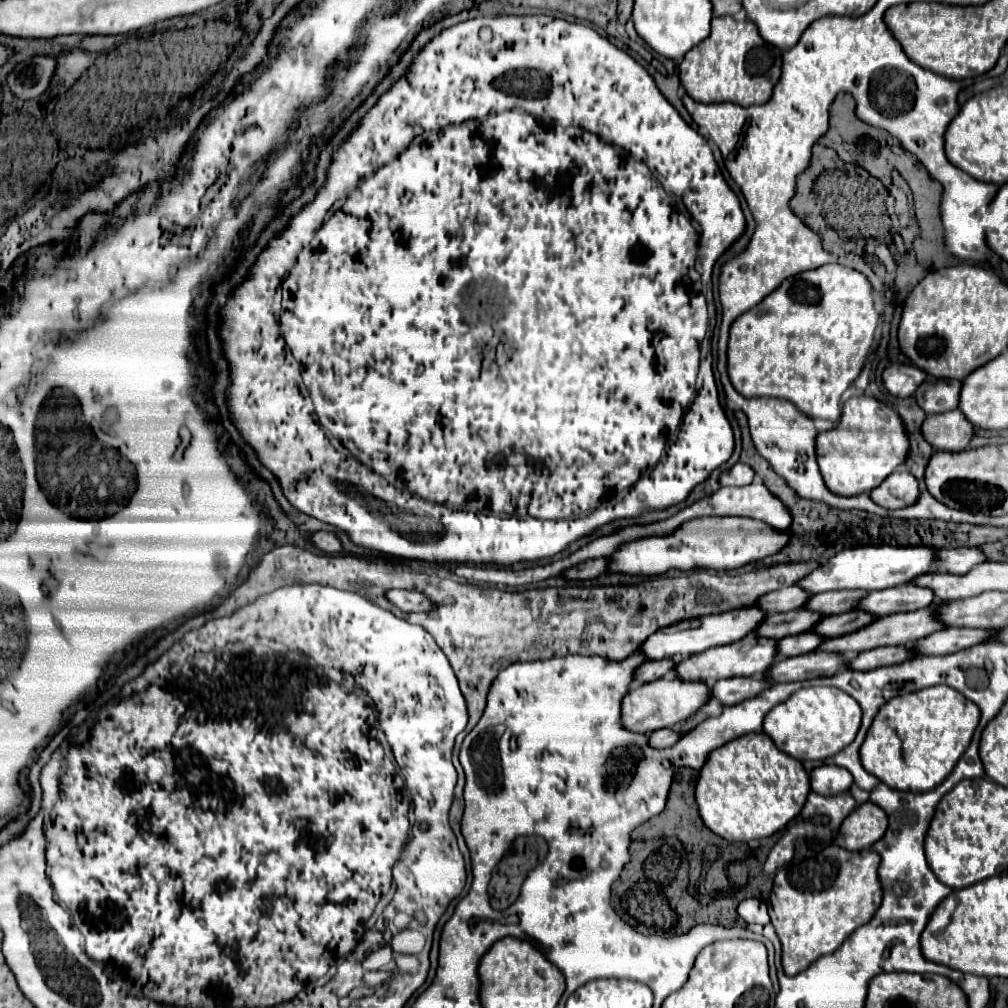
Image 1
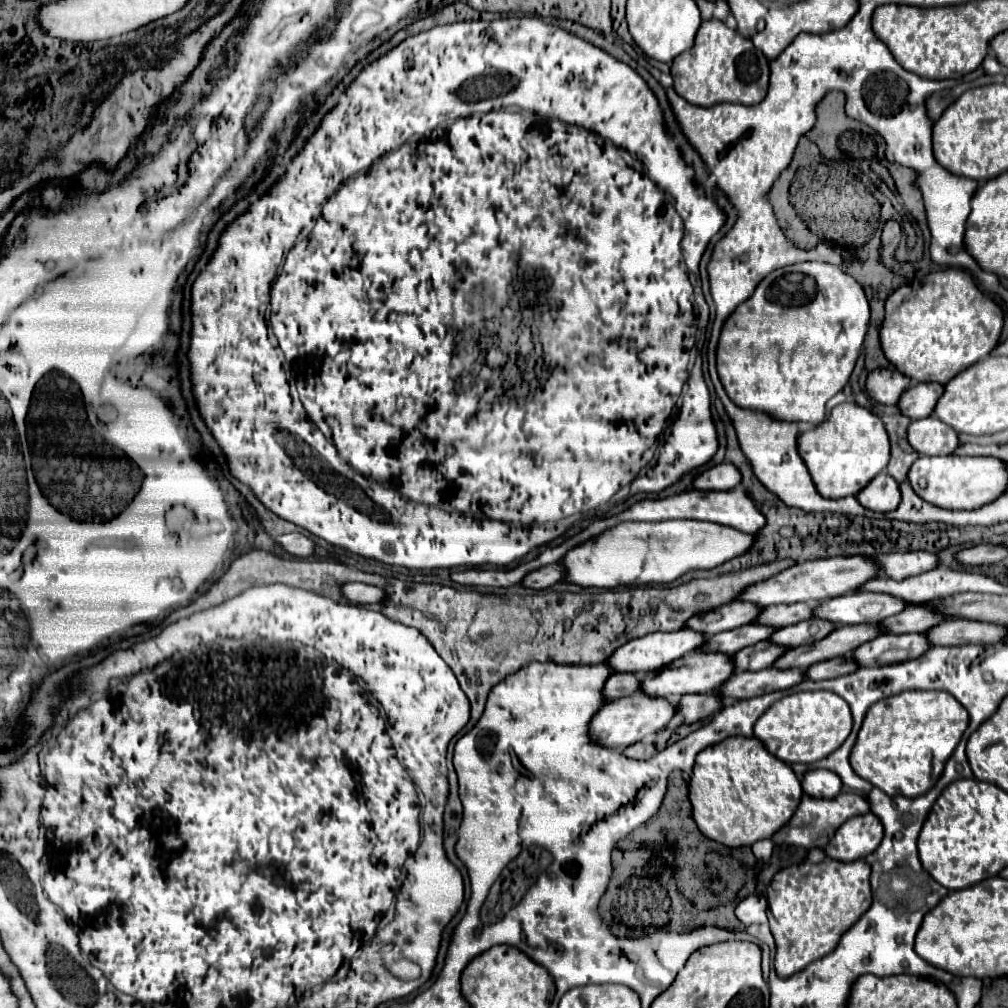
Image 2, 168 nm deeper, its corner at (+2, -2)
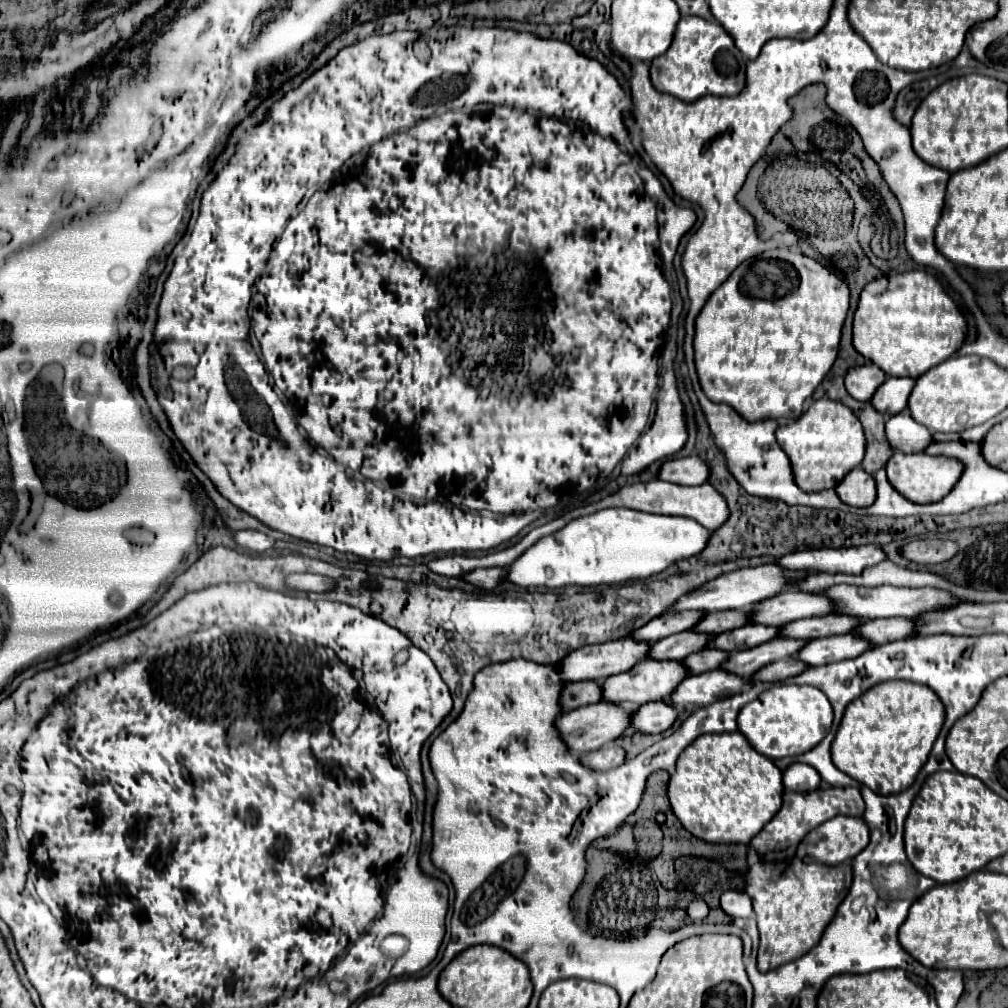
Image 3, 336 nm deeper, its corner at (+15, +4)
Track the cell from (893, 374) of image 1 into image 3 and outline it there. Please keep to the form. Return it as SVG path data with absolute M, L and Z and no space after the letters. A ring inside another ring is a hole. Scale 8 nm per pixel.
M877 365L851 367L845 375L845 387L857 401L871 401L877 387L887 379L887 375Z

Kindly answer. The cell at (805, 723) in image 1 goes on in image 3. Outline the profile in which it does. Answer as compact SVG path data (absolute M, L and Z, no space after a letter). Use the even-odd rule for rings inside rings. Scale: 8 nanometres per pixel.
M779 683L763 691L755 701L747 703L737 717L737 723L739 731L759 753L769 759L781 759L813 749L829 733L833 709L829 707L825 693L817 691L817 687Z

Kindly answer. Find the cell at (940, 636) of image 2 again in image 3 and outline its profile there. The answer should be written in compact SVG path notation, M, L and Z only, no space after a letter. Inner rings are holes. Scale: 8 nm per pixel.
M901 617L873 619L873 621L865 621L861 627L857 627L855 633L869 639L875 645L891 643L891 641L915 637L917 621L915 619L901 619Z

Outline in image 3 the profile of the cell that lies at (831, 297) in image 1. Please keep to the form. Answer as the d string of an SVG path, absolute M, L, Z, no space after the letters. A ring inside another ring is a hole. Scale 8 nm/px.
M769 249L757 257L747 259L745 263L741 263L731 277L717 289L713 291L713 295L709 297L709 303L703 307L703 311L699 313L697 321L695 321L695 367L701 379L701 387L705 391L705 395L713 401L713 403L725 403L731 405L735 411L739 411L743 415L743 419L749 421L761 421L761 419L797 419L803 413L803 403L805 399L817 389L817 385L827 377L829 369L833 367L835 359L837 359L837 351L839 351L839 341L841 341L841 329L845 323L845 317L849 313L849 287L845 281L841 281L837 275L833 275L829 269L825 269L821 263L817 263L811 257L805 257L801 253L789 251L789 249Z

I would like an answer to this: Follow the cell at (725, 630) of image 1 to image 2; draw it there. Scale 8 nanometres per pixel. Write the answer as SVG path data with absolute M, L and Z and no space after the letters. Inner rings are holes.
M680 629L680 631L672 631L672 633L650 633L646 637L632 639L628 643L624 643L622 647L618 647L608 657L606 663L612 673L640 675L640 673L648 673L650 669L660 669L662 665L668 665L670 661L676 661L678 657L682 657L682 653L698 649L698 645L702 645L702 641L706 641L706 639L698 637L698 633L690 633L690 629Z

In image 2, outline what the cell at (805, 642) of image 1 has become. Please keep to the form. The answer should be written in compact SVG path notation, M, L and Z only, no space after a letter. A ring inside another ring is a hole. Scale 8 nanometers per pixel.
M760 641L756 645L750 645L742 651L738 651L732 657L732 663L734 663L736 671L758 671L758 669L770 667L782 655L782 651L786 651L786 649L780 645Z

